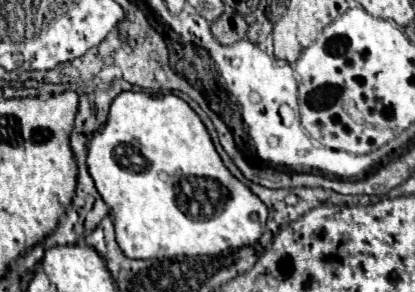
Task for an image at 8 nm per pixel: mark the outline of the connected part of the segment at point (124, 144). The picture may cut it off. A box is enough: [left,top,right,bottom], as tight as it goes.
[86,90,268,258]

